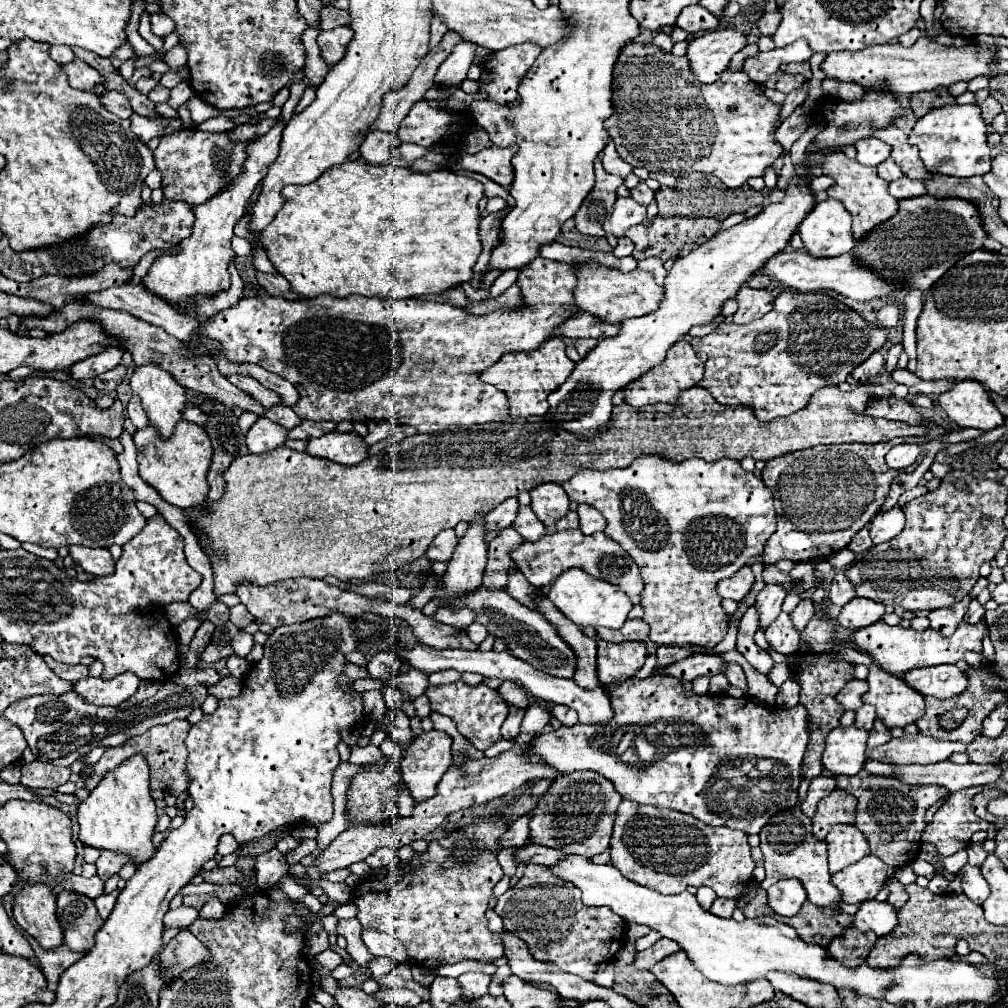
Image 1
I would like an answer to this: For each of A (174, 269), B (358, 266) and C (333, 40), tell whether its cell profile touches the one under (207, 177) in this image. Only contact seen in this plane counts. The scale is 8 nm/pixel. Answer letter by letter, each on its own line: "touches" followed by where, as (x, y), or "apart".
A: touches (230, 180)
B: apart
C: apart

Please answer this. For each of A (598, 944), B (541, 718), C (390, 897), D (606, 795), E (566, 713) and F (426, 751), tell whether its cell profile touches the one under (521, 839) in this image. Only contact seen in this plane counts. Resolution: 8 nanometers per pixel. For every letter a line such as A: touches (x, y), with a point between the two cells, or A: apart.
A: apart
B: apart
C: touches (504, 834)
D: touches (528, 827)
E: apart
F: apart

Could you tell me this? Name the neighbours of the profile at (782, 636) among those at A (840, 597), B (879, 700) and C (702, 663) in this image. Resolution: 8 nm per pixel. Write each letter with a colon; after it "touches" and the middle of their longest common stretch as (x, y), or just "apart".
A: apart
B: apart
C: apart

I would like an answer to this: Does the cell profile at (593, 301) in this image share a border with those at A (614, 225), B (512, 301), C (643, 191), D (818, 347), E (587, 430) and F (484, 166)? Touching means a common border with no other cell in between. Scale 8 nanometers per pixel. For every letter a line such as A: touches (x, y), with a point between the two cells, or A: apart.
A: apart
B: apart
C: apart
D: apart
E: touches (648, 312)
F: apart

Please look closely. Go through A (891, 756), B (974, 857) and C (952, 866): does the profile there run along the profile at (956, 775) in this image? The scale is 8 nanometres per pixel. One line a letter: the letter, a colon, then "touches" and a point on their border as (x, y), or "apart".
A: touches (922, 764)
B: apart
C: apart

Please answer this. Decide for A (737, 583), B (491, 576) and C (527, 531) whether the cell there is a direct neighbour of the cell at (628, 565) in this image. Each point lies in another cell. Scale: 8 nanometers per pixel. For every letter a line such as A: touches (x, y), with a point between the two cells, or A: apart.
A: apart
B: touches (514, 550)
C: touches (536, 540)

